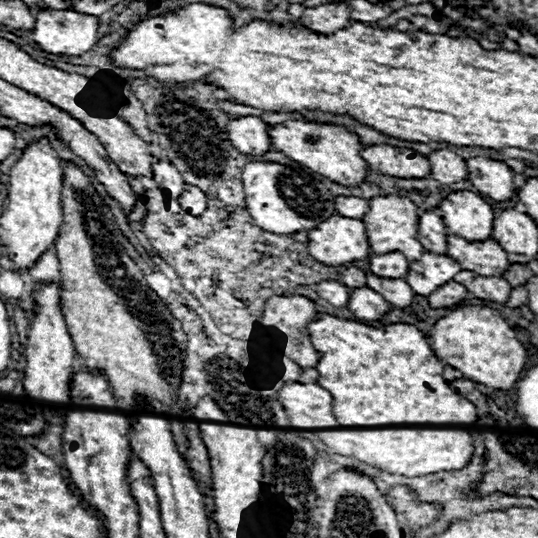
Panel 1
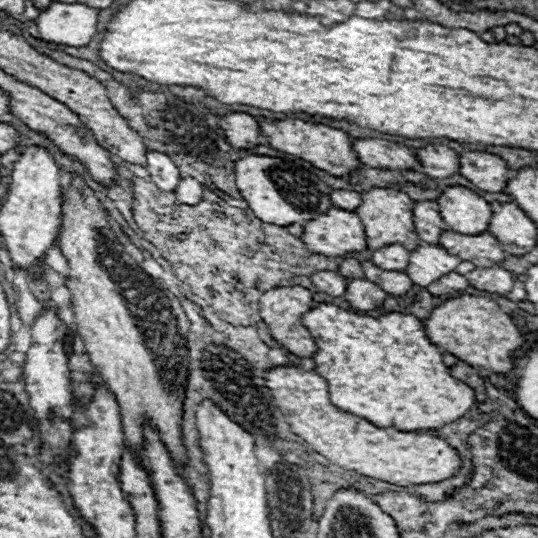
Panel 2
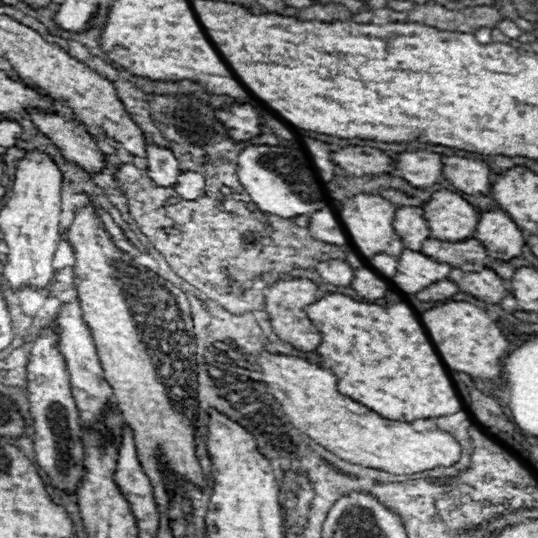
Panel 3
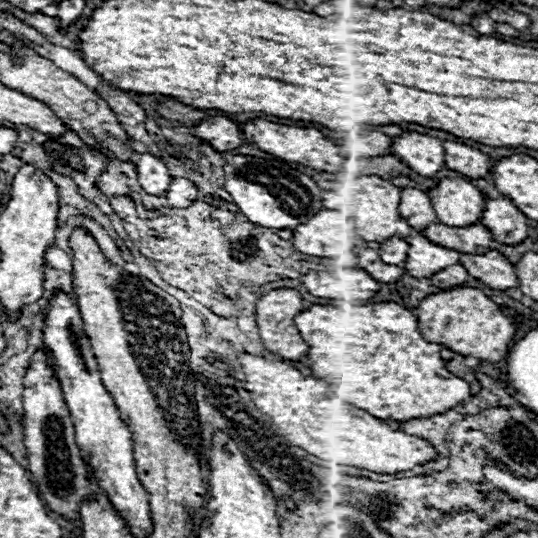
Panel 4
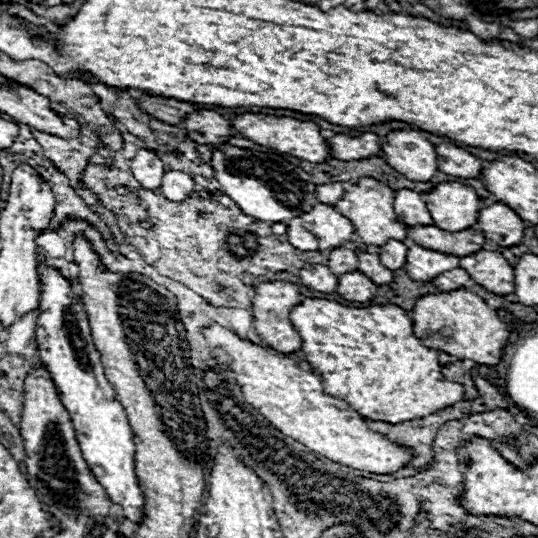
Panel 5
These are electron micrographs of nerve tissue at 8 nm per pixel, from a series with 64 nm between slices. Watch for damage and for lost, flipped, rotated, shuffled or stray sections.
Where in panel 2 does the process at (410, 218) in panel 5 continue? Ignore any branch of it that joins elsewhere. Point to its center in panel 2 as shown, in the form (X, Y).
(429, 225)

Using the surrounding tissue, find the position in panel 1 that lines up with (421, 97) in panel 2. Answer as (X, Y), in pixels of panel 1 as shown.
(421, 102)

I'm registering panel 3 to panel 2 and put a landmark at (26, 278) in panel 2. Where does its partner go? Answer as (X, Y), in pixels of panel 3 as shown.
(29, 275)

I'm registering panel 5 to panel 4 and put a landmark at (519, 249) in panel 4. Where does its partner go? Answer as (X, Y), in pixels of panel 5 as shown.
(519, 254)

